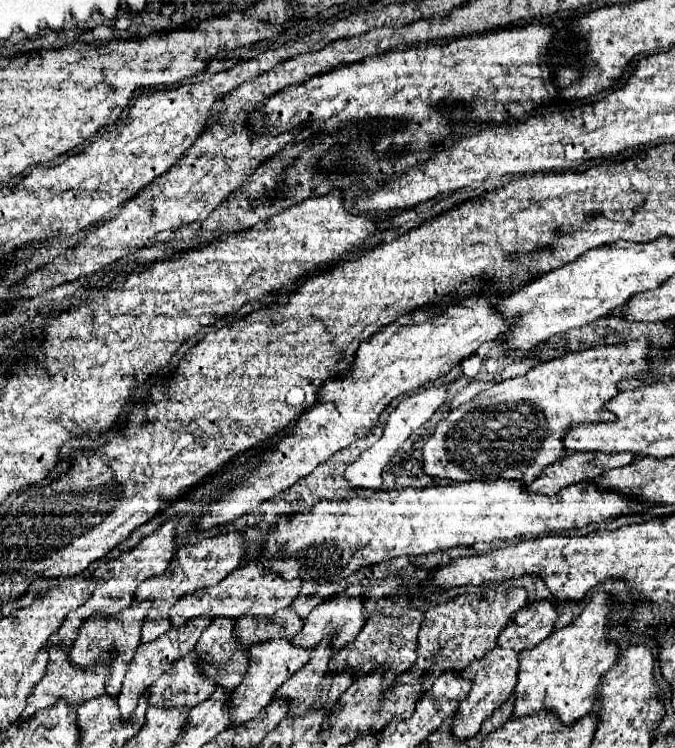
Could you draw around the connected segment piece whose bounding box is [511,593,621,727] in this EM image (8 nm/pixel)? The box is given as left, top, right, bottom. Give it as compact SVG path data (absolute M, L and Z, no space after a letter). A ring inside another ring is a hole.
M595 593L585 605L583 613L575 617L567 627L551 633L541 645L531 651L523 651L519 659L519 681L513 689L515 703L511 717L533 715L539 711L551 711L563 725L571 727L577 719L585 717L593 709L601 677L617 663L617 647L607 641L605 635L607 615L621 605L609 599L605 593Z

